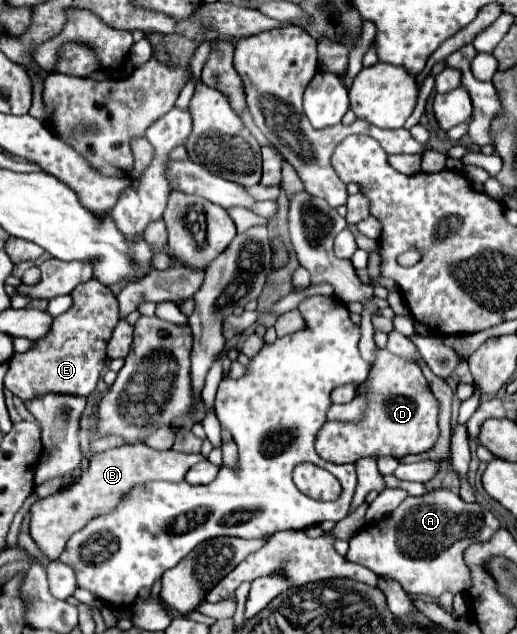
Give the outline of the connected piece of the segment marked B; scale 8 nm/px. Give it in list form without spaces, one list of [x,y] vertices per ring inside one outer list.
[[[123,445],[123,447],[113,447],[103,453],[97,453],[95,457],[89,459],[89,467],[87,471],[83,471],[79,481],[71,483],[71,487],[63,487],[55,495],[37,499],[31,505],[29,509],[31,539],[37,543],[37,547],[49,561],[55,561],[63,553],[67,539],[75,531],[85,527],[91,519],[115,511],[115,507],[133,487],[149,483],[149,481],[157,481],[157,479],[183,481],[189,467],[199,461],[201,461],[201,455],[187,455],[175,449],[157,451],[147,445]]]

